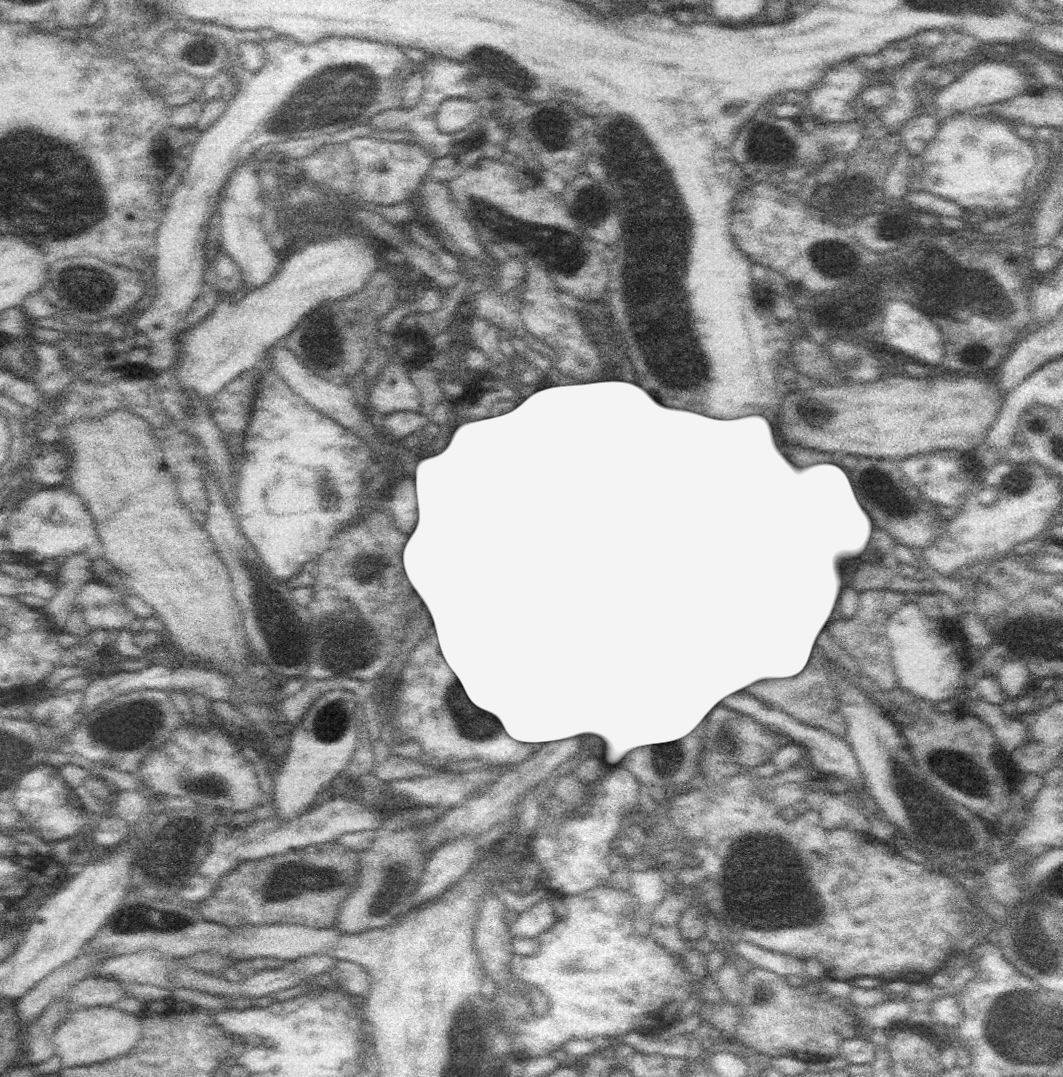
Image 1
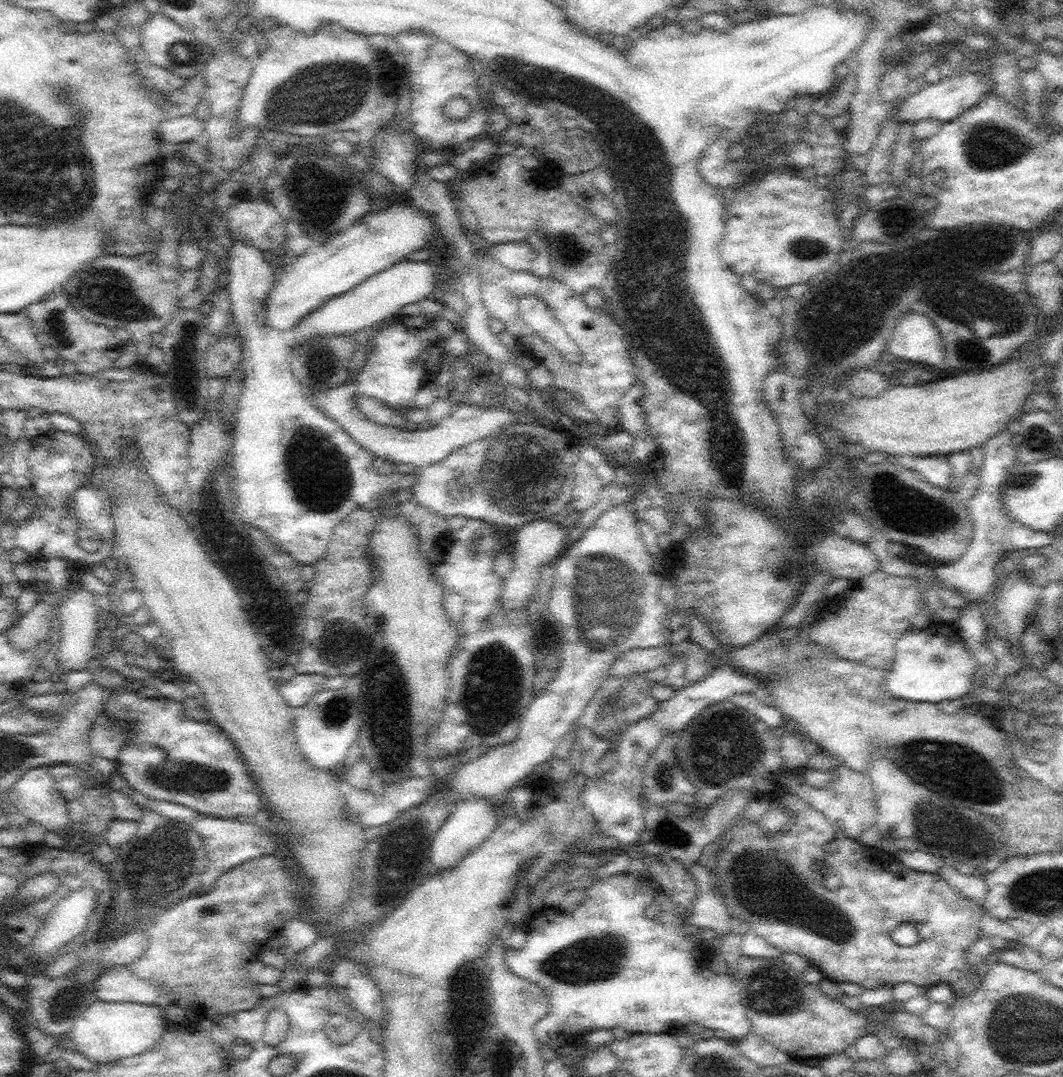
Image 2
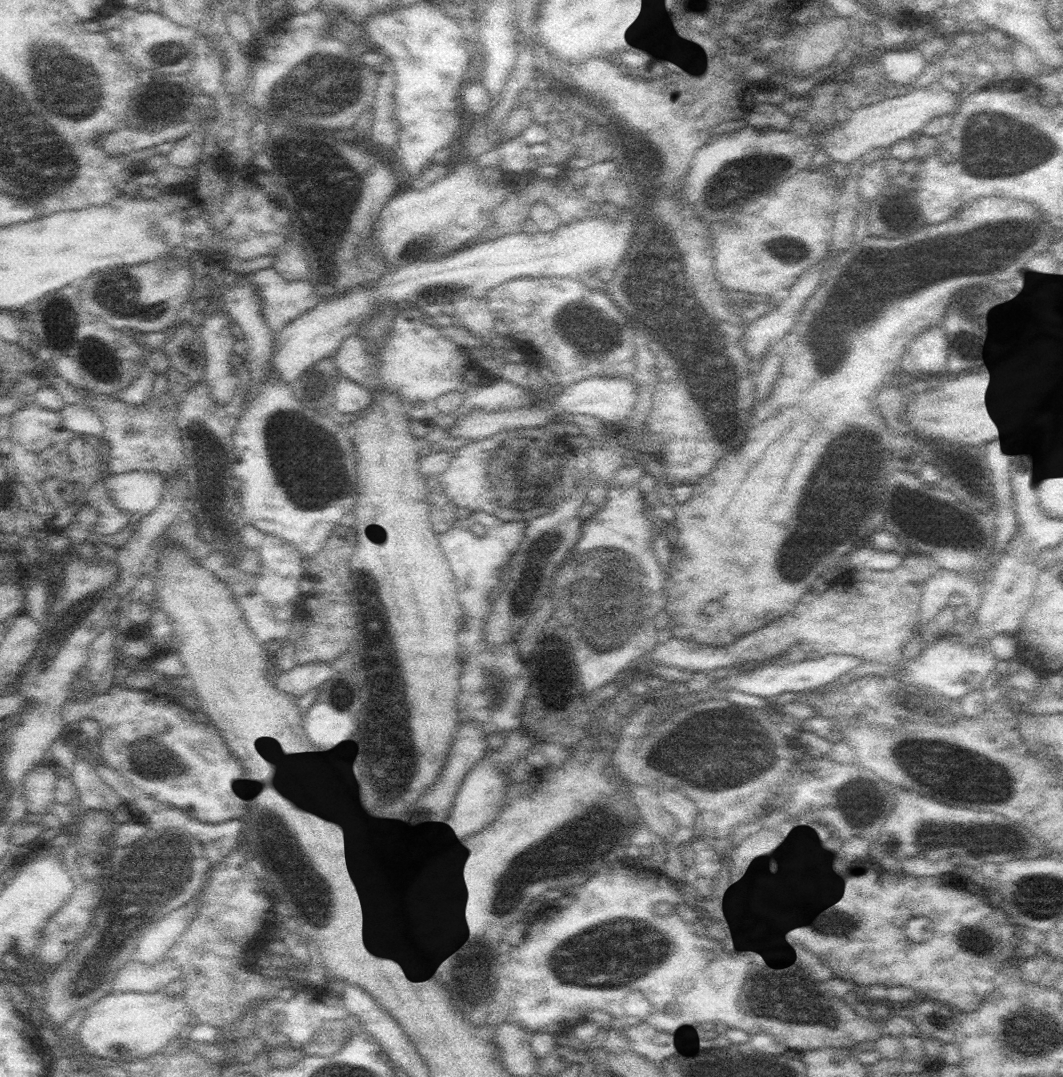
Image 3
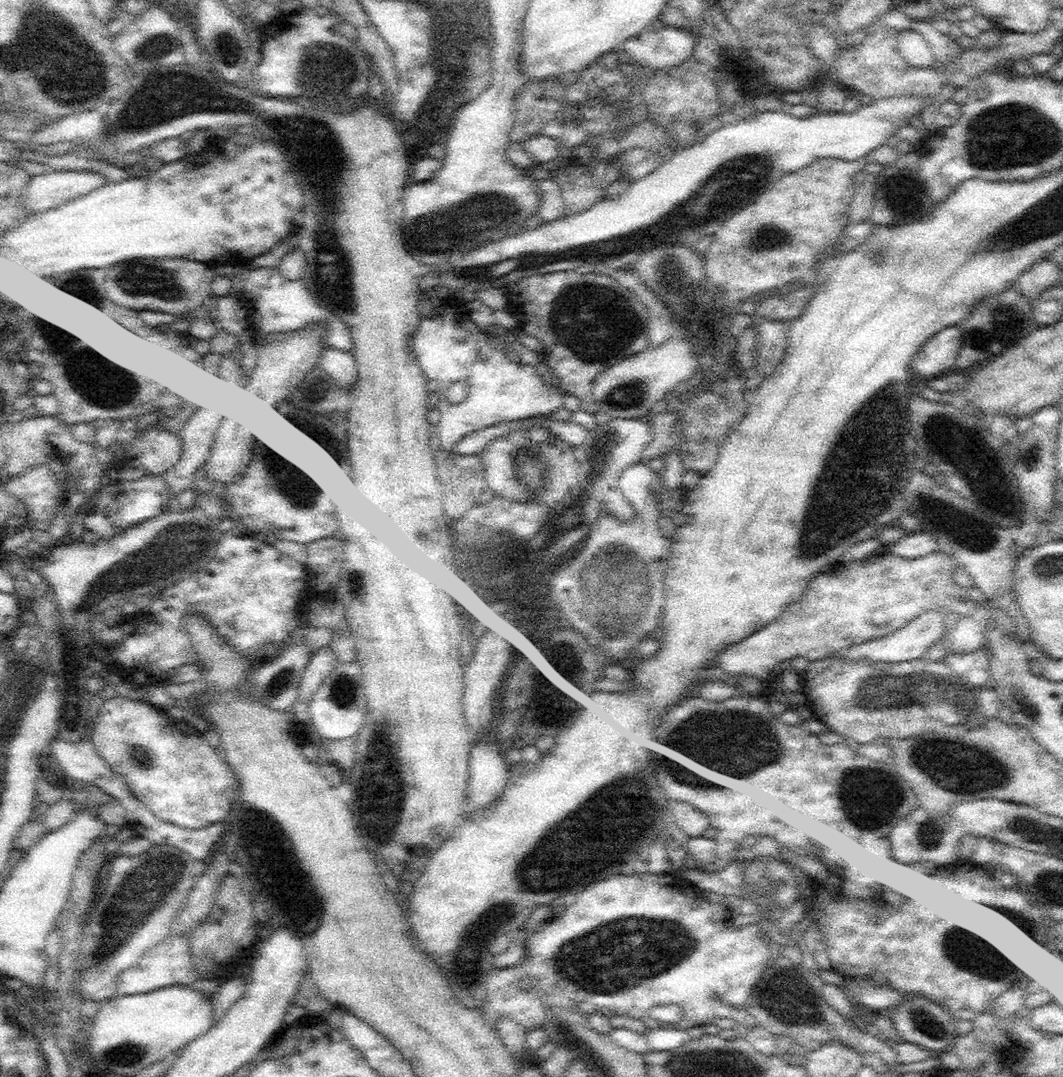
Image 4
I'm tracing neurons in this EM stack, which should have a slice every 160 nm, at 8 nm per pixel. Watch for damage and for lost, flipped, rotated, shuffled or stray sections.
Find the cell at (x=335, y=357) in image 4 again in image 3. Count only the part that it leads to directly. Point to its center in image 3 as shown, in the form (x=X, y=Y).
(x=350, y=396)

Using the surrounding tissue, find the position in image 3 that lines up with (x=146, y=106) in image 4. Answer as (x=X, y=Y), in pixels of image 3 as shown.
(x=140, y=115)

